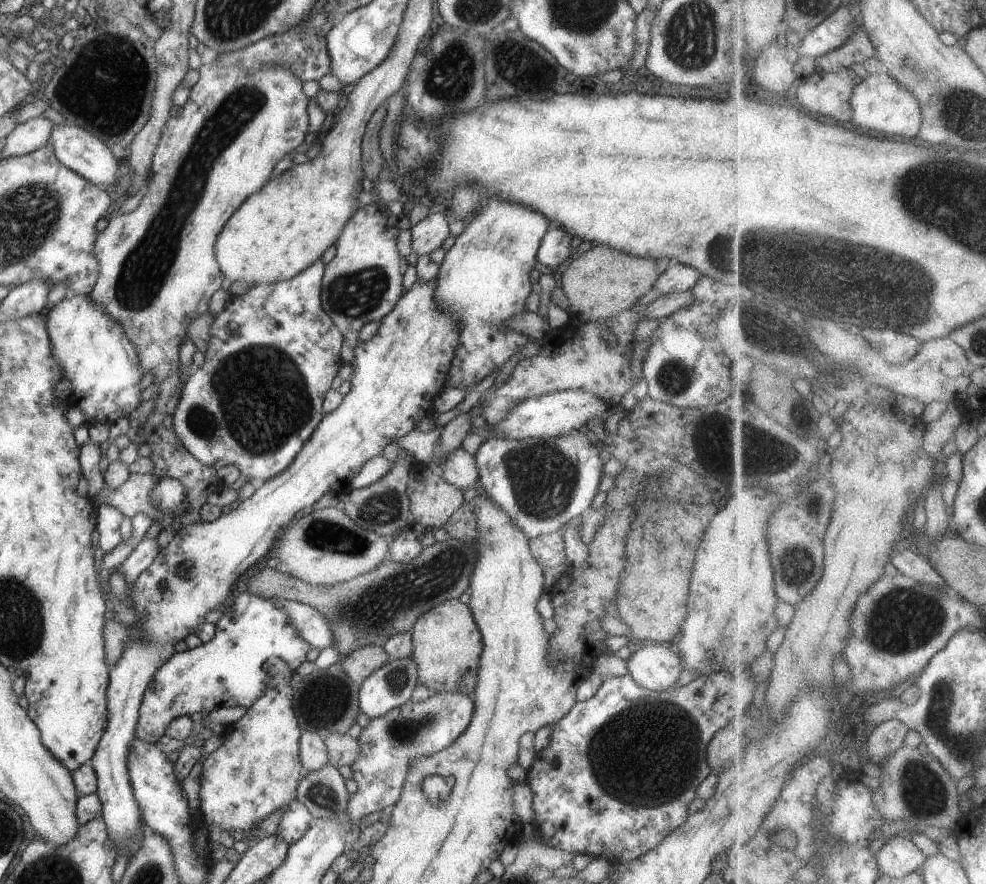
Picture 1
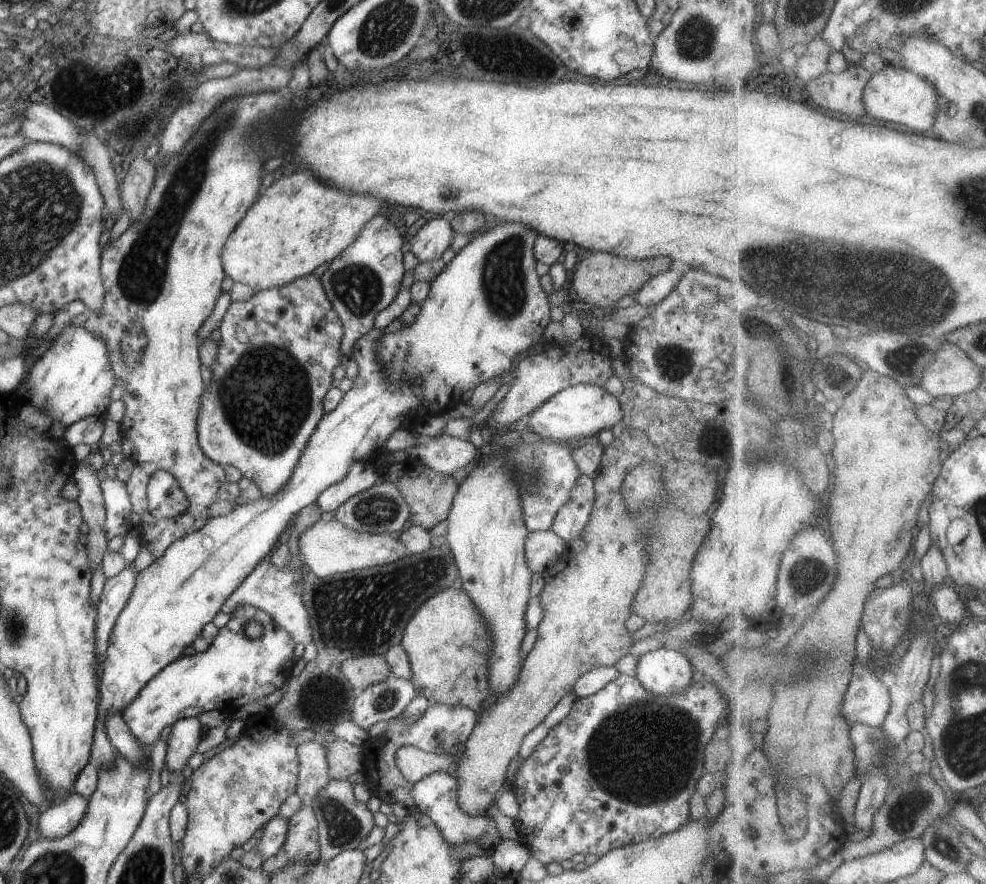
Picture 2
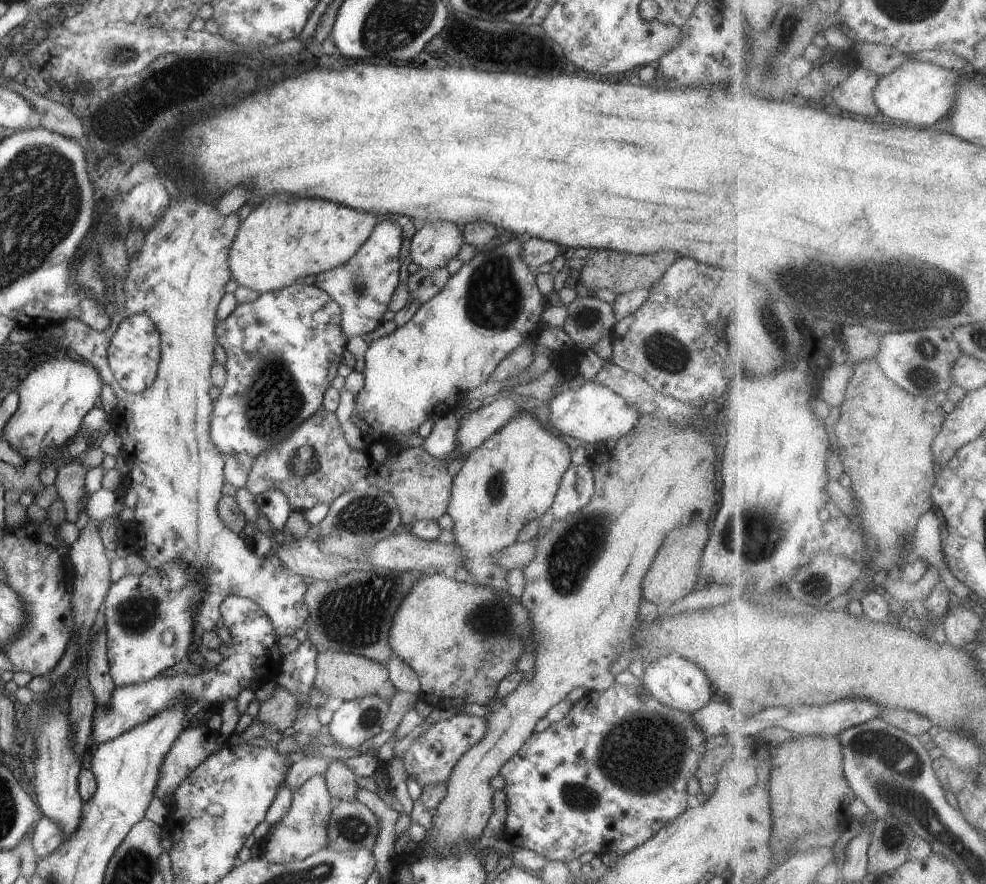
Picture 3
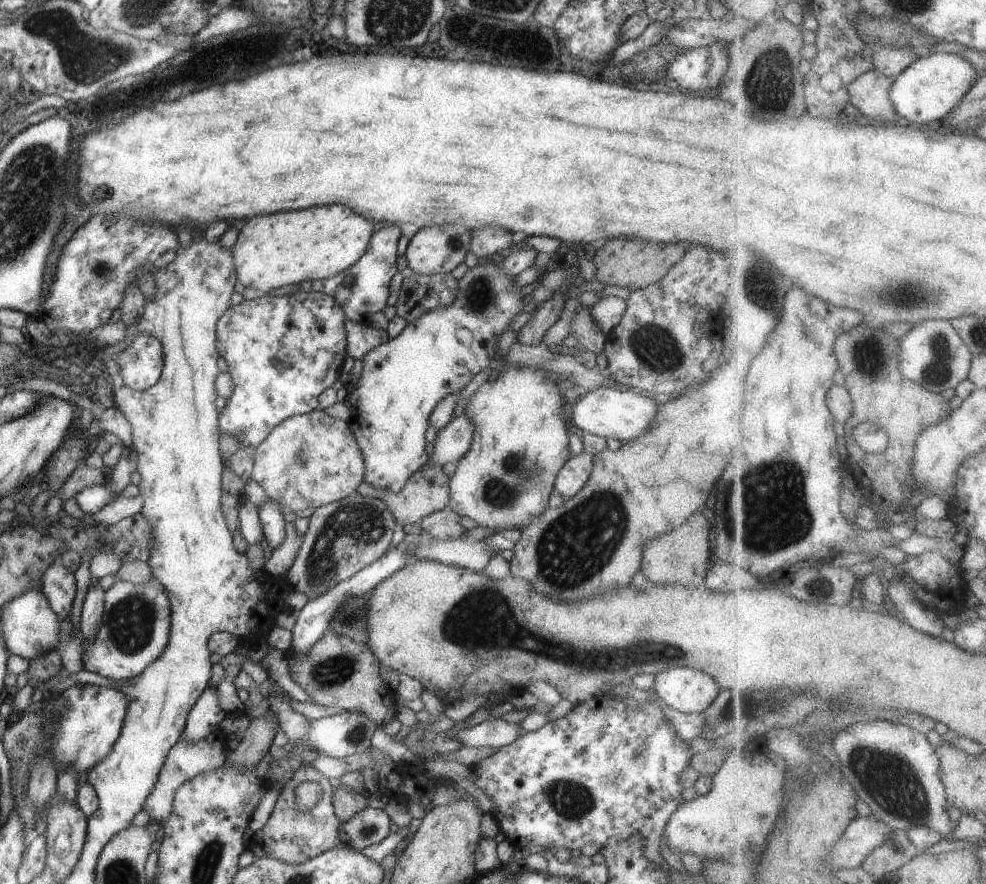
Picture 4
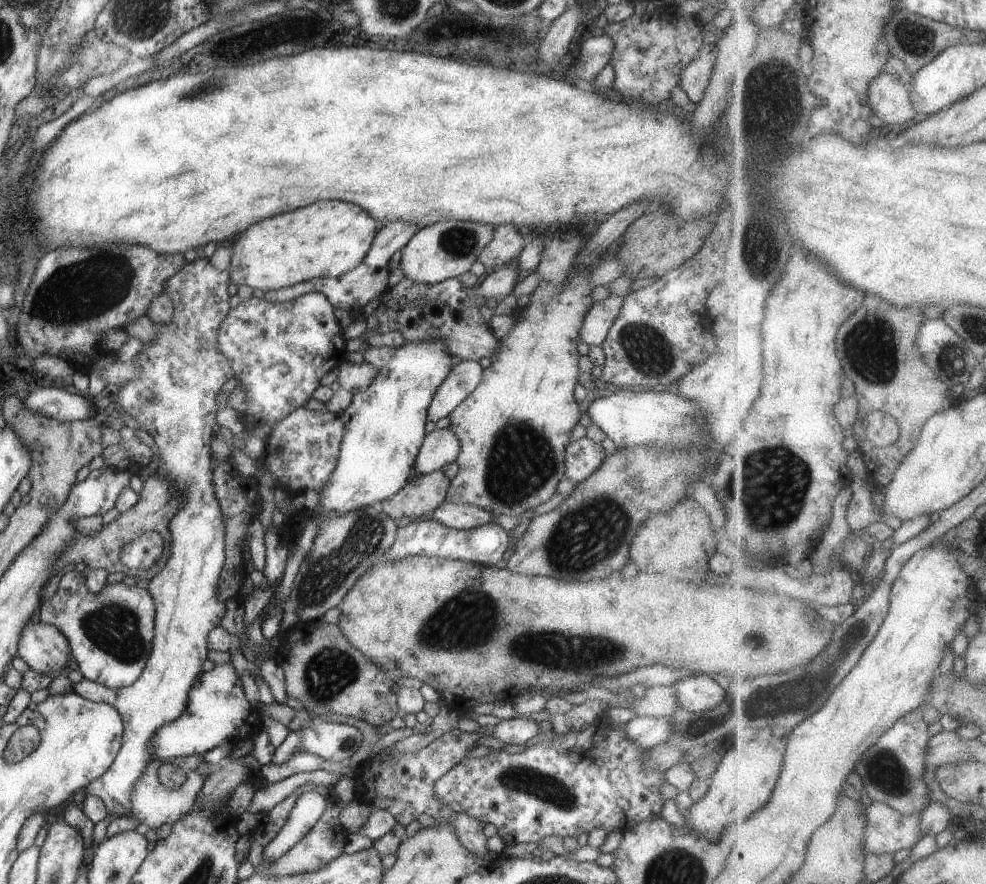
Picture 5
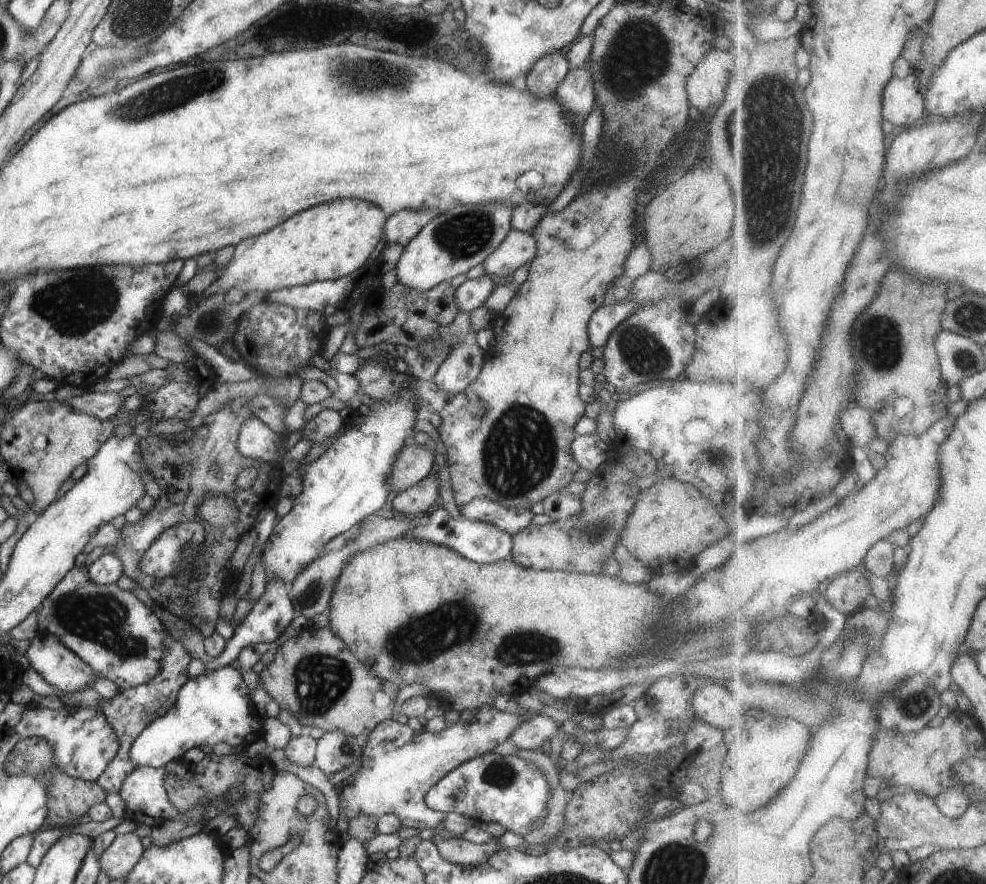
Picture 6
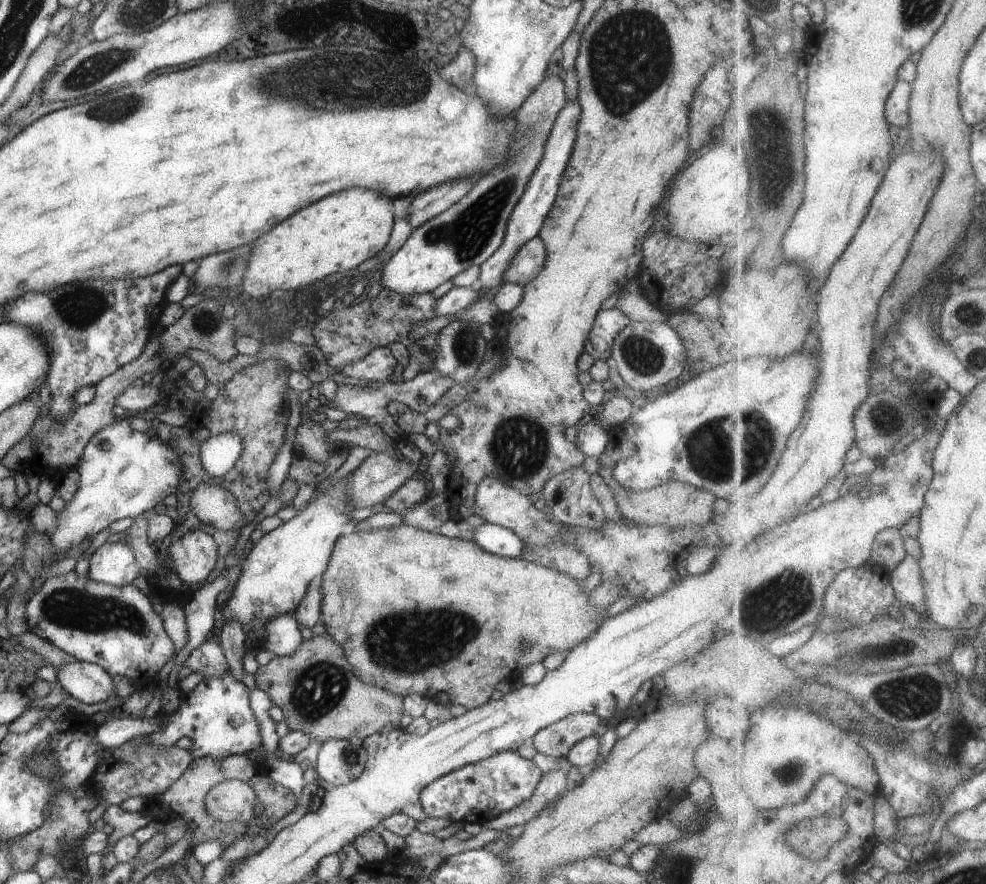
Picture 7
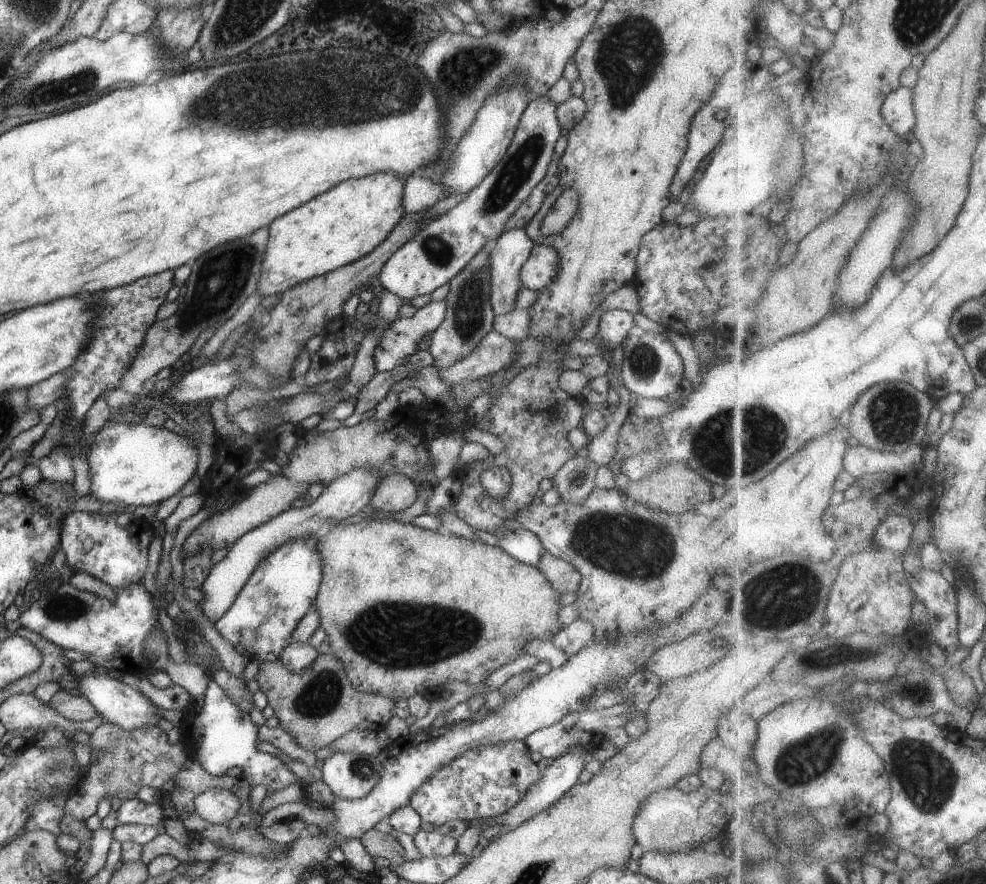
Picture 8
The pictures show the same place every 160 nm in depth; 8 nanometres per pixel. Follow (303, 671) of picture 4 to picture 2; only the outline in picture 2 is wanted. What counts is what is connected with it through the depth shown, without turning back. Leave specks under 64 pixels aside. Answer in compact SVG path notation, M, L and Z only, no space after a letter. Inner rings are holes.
M362 655L341 662L341 675L352 690L364 690L384 682L391 670L384 656Z

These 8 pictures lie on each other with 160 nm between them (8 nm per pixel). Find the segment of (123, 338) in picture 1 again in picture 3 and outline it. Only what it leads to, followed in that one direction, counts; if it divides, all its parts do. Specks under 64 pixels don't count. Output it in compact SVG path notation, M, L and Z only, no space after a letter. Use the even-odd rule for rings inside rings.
M54 358L48 360L45 364L38 365L34 370L27 374L27 377L19 384L19 388L16 390L19 396L19 407L12 413L12 416L8 419L8 422L4 425L2 437L25 461L31 461L32 459L38 457L47 457L46 450L48 448L54 448L55 453L56 449L60 448L65 442L71 442L74 440L77 435L80 434L80 430L82 428L82 419L94 406L96 406L96 398L99 398L100 392L102 390L102 386L104 384L101 376L96 372L96 369L90 364L86 362L79 362L75 360L64 358Z

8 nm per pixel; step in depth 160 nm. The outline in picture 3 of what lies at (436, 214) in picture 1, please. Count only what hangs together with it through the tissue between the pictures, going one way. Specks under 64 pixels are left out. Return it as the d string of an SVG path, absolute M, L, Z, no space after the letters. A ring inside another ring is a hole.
M426 223L411 238L410 258L420 269L444 269L464 243L462 229L457 224Z

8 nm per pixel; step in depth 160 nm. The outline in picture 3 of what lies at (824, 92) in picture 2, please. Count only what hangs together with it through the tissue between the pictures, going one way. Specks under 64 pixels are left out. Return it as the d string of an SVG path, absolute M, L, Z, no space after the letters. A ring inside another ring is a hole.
M864 67L857 68L851 78L842 83L832 94L836 102L854 114L862 114L868 118L883 116L877 105L876 89L882 80L879 74Z

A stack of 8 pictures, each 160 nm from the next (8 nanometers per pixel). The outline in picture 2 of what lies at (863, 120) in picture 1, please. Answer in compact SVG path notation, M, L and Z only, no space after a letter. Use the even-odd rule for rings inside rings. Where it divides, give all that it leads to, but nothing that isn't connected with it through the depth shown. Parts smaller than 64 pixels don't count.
M890 64L872 77L866 89L865 101L868 115L908 126L920 134L932 134L932 128L936 126L937 116L941 112L941 92L931 80L908 67Z

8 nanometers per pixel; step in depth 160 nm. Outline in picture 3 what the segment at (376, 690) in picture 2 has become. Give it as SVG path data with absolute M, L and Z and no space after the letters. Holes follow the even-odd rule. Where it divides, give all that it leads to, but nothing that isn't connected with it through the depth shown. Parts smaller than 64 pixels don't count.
M372 695L341 702L329 725L329 734L335 746L358 748L366 740L380 733L388 714L390 702Z

